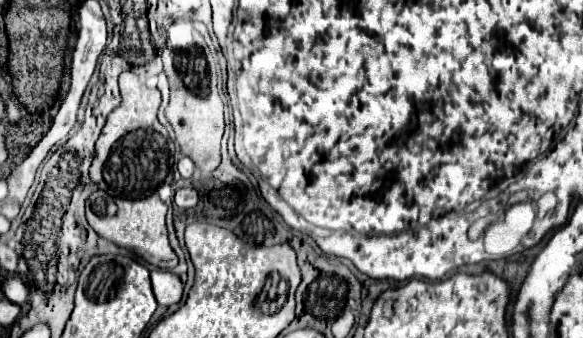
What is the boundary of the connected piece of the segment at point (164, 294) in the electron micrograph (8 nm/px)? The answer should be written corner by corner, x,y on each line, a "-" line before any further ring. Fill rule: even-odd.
152,270
152,288
158,304
162,306
174,306
182,298
182,282
176,274
166,272
166,270

